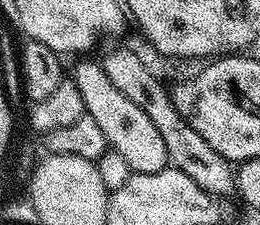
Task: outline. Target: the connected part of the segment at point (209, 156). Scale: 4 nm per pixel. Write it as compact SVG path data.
M134 47L107 48L103 52L101 63L105 74L109 74L109 82L113 82L113 86L117 86L117 90L121 90L121 94L125 94L129 102L134 102L139 109L145 110L146 116L153 121L153 126L157 126L161 139L165 141L165 154L170 167L193 178L193 182L197 182L197 186L201 186L201 190L205 190L210 196L226 198L236 195L232 161L217 154L217 150L213 150L213 146L209 146L209 142L205 142L205 138L201 138L201 134L197 134L197 130L193 130L193 126L189 126L189 122L181 118L169 88L155 77L156 69L137 58Z

